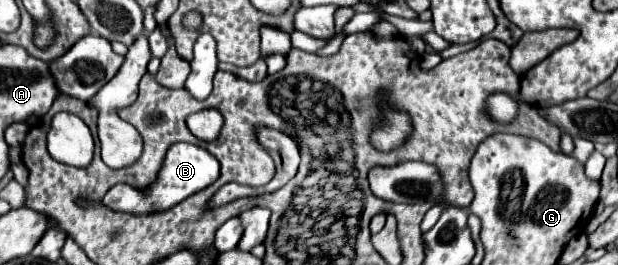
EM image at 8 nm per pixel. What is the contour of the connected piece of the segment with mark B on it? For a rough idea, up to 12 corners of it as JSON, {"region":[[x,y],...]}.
{"region":[[193,143],[169,147],[145,189],[115,185],[113,211],[163,213],[219,177],[219,161]]}

